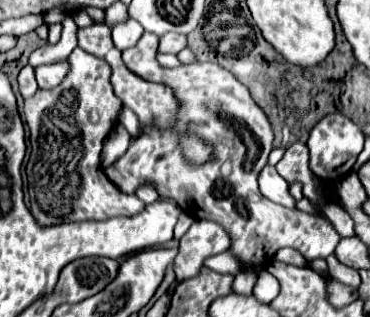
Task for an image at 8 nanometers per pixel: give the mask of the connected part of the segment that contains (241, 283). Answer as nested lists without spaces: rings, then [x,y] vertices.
[[[245,273],[245,275],[237,275],[235,281],[233,281],[233,291],[235,293],[241,293],[241,295],[251,295],[253,291],[253,285],[257,281],[257,275],[253,273]]]

